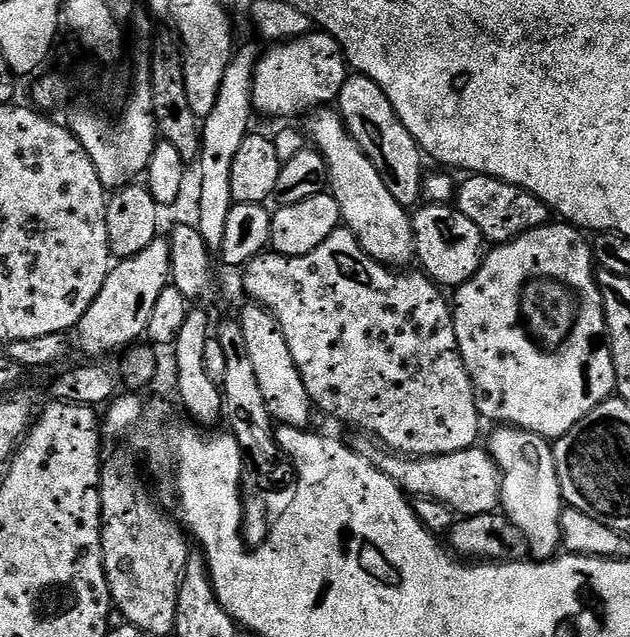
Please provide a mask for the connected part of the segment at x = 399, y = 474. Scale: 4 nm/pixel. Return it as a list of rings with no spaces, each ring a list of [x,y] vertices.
[[[472,447],[465,451],[451,453],[448,457],[424,457],[412,459],[402,455],[388,455],[386,452],[370,454],[370,459],[389,479],[397,482],[404,493],[412,498],[432,497],[445,503],[459,517],[472,517],[494,513],[500,508],[501,483],[503,475],[497,463],[486,448]]]

